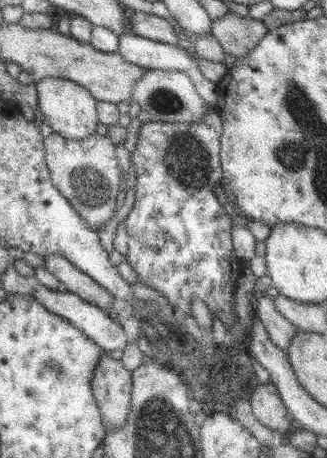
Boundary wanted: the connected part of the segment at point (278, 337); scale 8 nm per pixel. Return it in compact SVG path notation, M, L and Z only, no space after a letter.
M265 294L261 296L256 302L256 308L252 309L252 316L262 324L268 339L280 351L286 353L288 344L297 330L275 310L272 297Z

